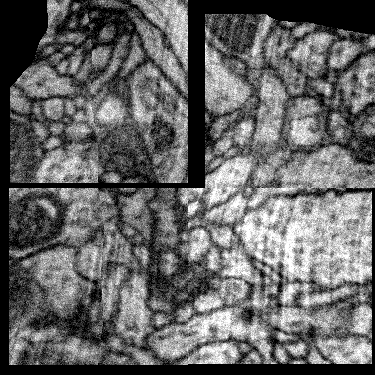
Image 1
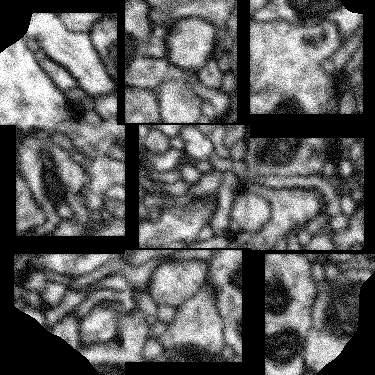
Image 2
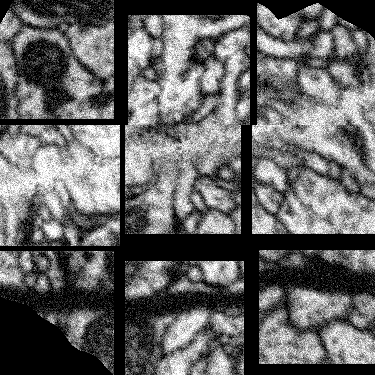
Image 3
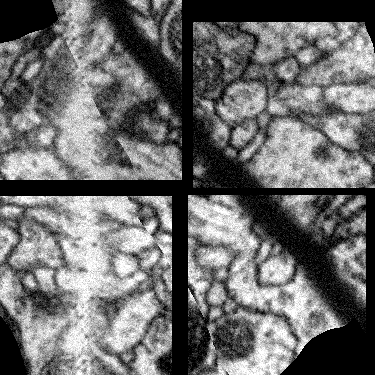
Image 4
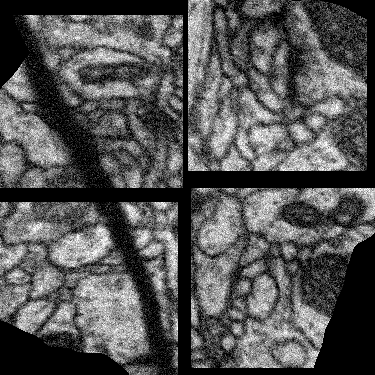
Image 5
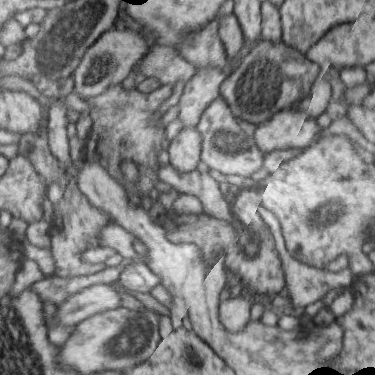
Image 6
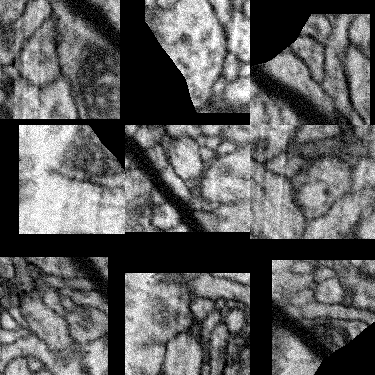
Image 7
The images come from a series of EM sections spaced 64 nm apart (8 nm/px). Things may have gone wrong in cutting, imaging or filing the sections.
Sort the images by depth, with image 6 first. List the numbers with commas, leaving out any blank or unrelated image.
6, 4, 5, 2, 3, 1, 7

